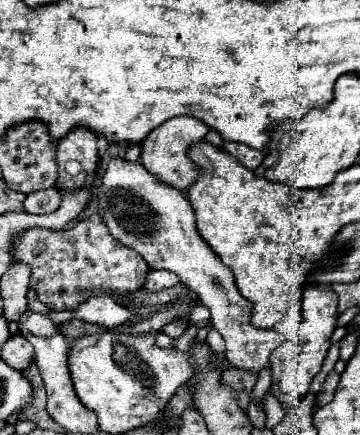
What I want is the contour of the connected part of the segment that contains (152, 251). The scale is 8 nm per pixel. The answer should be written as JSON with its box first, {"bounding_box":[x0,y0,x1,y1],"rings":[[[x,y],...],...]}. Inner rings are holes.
{"bounding_box":[96,157,284,373],"rings":[[[112,157],[102,177],[102,185],[96,189],[96,199],[102,221],[116,241],[138,251],[150,269],[172,271],[186,287],[198,293],[200,303],[210,309],[212,325],[226,341],[226,357],[230,365],[254,373],[268,367],[268,355],[284,341],[284,337],[272,329],[258,329],[250,323],[252,303],[240,295],[232,271],[200,237],[194,209],[180,189],[162,183],[156,175],[148,173],[140,161]]]}

